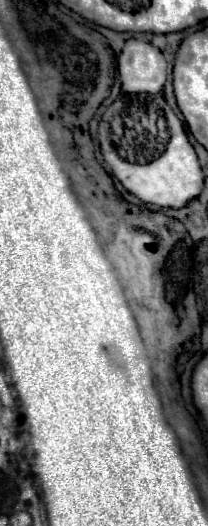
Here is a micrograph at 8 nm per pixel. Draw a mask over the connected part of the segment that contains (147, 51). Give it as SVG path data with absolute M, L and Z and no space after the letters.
M128 40L118 58L118 72L124 92L158 94L166 82L166 60L154 44Z

